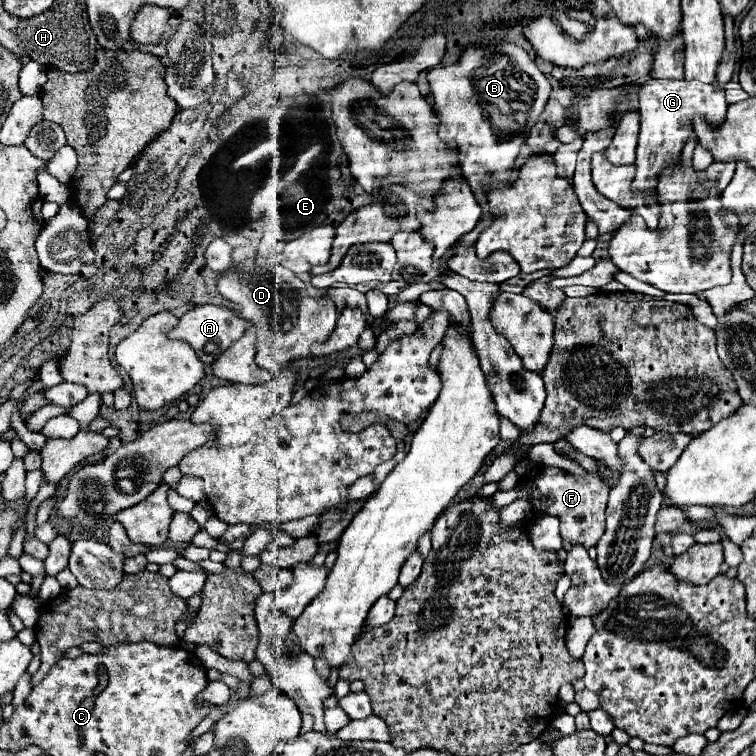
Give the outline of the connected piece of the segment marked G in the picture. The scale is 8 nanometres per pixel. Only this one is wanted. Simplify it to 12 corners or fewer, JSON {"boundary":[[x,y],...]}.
{"boundary":[[643,82],[633,192],[653,196],[701,114],[721,126],[725,90]]}

